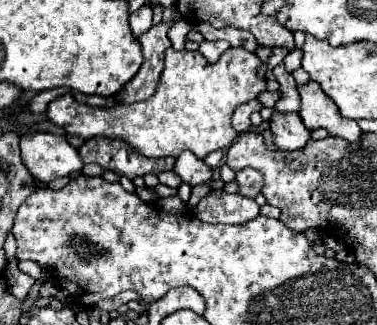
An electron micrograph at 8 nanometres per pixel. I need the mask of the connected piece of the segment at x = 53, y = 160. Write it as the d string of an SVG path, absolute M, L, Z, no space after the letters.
M34 131L20 137L22 161L28 171L42 183L66 177L84 167L78 151L66 141L64 135Z

